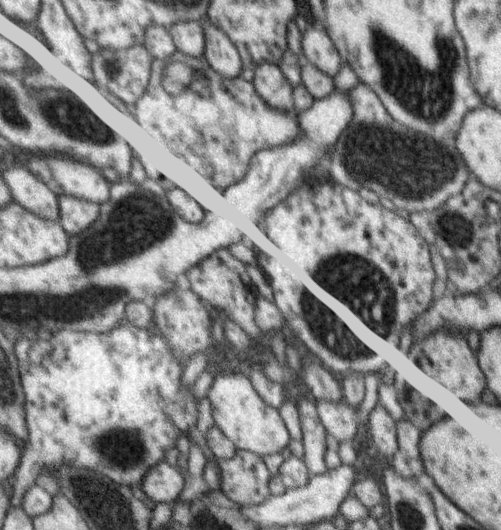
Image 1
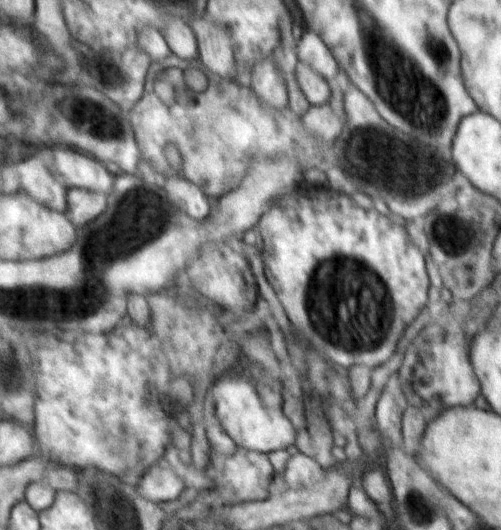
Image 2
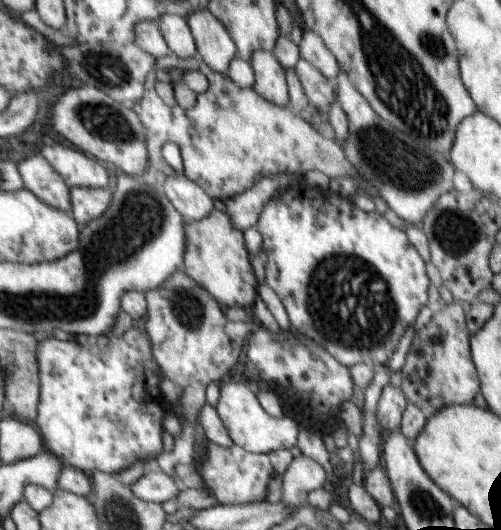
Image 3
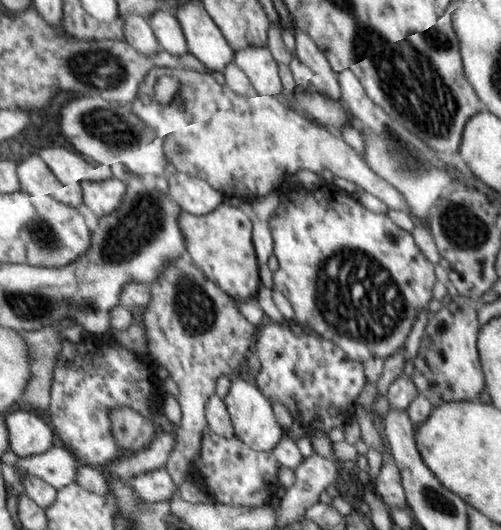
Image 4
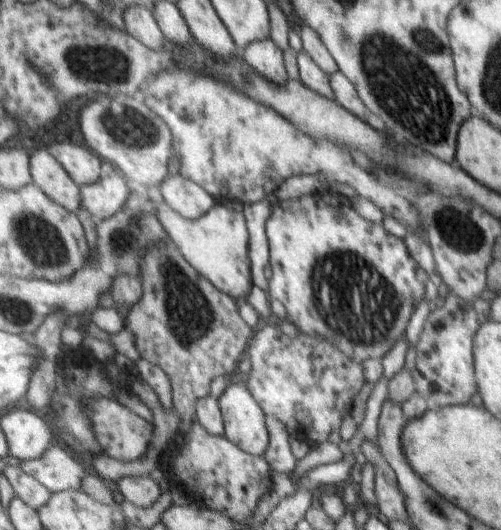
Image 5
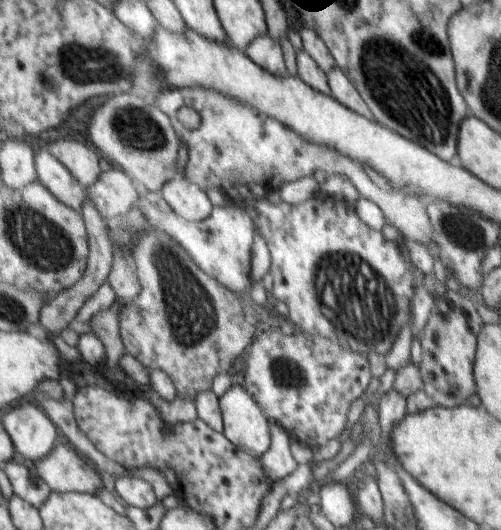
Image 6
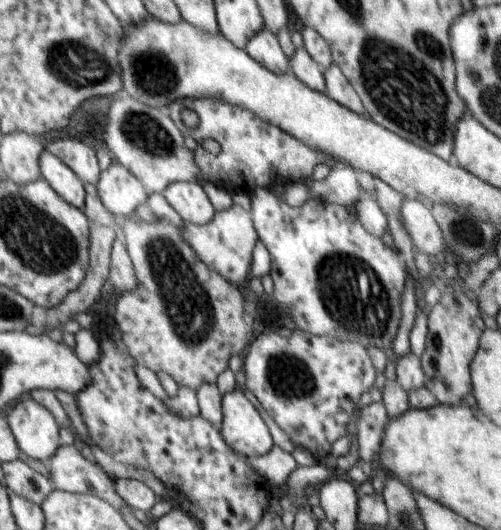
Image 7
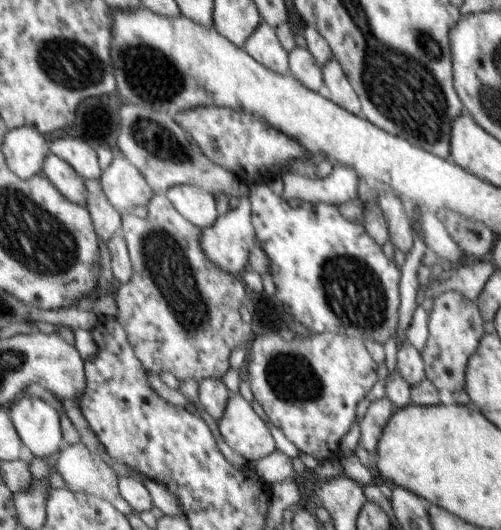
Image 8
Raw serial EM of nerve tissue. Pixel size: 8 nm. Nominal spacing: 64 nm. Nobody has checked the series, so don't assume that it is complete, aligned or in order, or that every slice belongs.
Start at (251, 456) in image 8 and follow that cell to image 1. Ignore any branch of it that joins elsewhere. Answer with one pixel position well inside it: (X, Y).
(240, 410)

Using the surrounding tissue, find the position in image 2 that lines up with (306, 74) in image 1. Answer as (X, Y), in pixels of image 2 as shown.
(301, 80)

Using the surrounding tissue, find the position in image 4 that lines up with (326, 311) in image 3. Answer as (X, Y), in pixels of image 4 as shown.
(333, 308)

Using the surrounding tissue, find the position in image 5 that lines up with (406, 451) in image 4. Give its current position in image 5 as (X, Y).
(399, 454)

